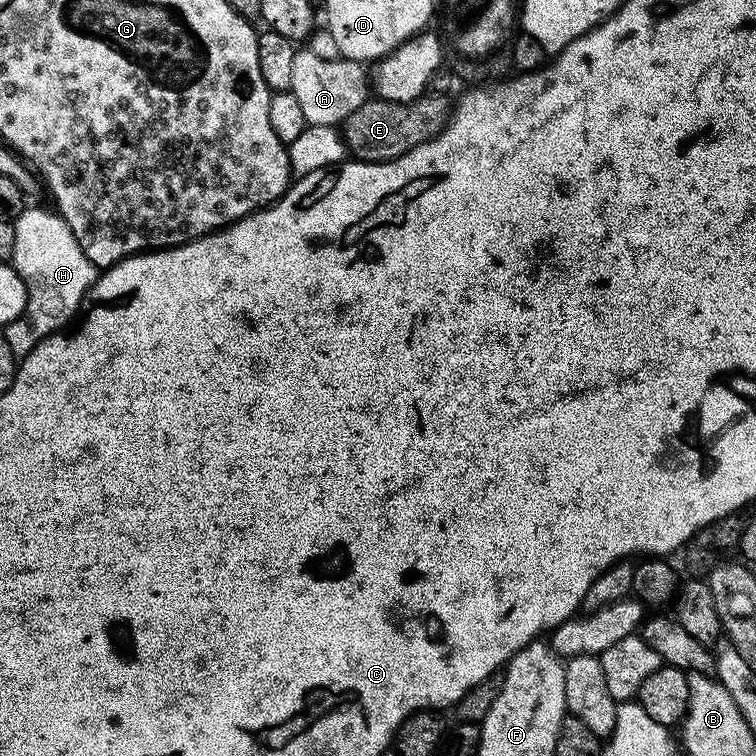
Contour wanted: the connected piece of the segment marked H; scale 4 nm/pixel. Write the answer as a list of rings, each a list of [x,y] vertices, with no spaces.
[[[32,206],[25,207],[24,213],[14,221],[14,254],[10,263],[26,286],[28,301],[24,315],[3,325],[2,335],[12,353],[22,358],[30,354],[38,342],[61,331],[64,323],[76,311],[81,311],[96,282],[98,269],[86,258],[86,254],[82,254],[82,246],[78,246],[70,226],[66,226],[59,214]]]

